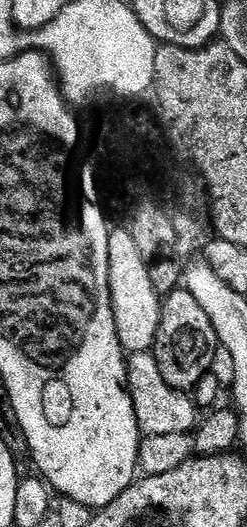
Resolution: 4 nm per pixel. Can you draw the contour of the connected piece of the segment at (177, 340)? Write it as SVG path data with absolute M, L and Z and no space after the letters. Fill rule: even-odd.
M180 287L162 300L161 326L151 352L171 388L178 391L194 389L199 379L210 372L218 346L217 332L211 327L211 319L207 319L207 311L199 307L189 289Z

